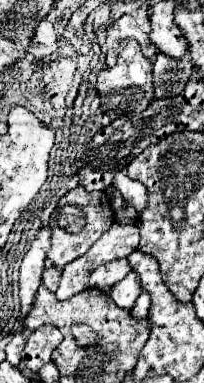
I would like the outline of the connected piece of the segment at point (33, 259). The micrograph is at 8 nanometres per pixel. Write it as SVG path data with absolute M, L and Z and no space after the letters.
M42 227L36 239L30 245L30 251L24 255L20 265L19 297L20 316L24 319L34 303L36 291L40 287L40 277L44 271L46 251L50 249L50 227Z

